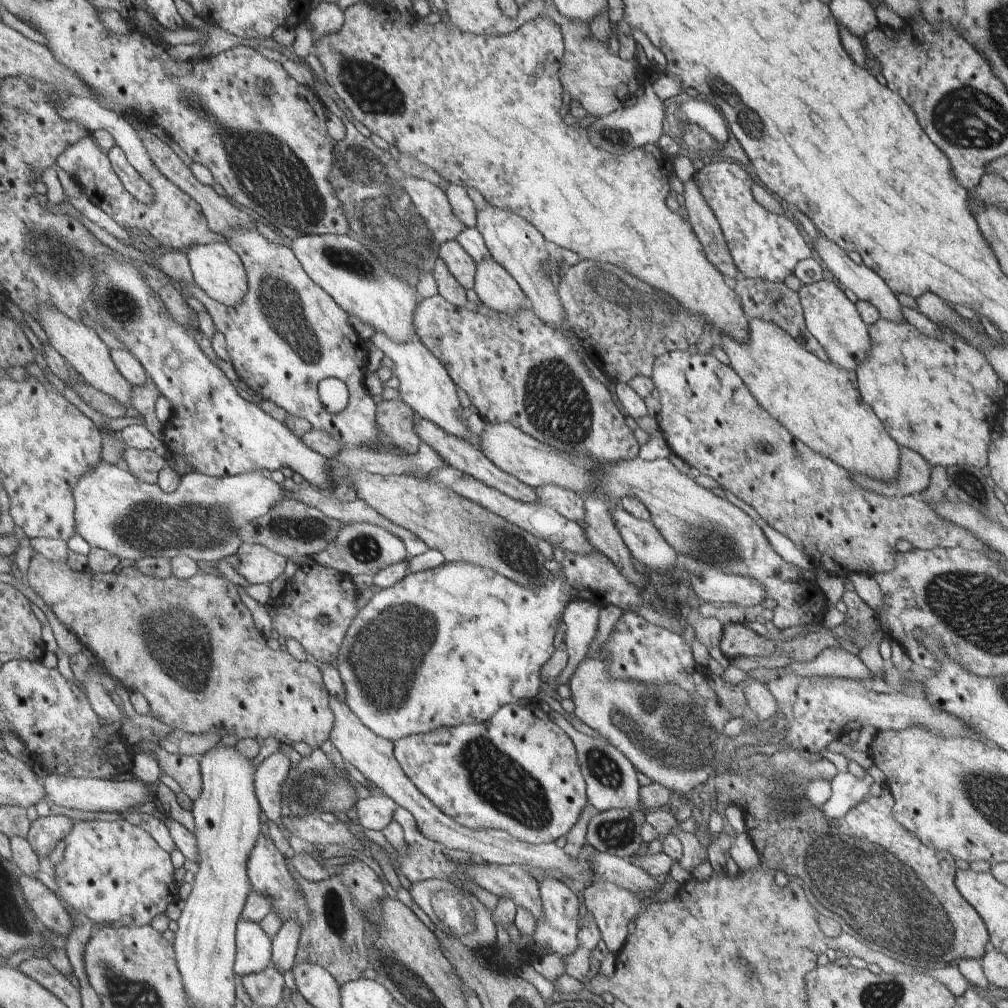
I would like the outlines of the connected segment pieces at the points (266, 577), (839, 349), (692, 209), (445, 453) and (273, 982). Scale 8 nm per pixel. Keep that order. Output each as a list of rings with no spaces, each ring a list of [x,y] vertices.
[[[243,543],[239,548],[239,552],[234,556],[233,561],[237,566],[234,568],[242,578],[248,580],[249,584],[269,584],[274,582],[282,572],[284,572],[284,566],[286,566],[287,559],[282,558],[282,555],[272,552],[269,548],[266,548],[261,544]]]
[[[823,278],[809,285],[801,285],[797,292],[805,325],[828,353],[832,364],[846,370],[856,370],[857,366],[866,360],[871,345],[868,325],[862,320],[856,305],[834,282]]]
[[[695,182],[683,184],[684,203],[688,210],[688,222],[703,246],[707,259],[728,278],[739,279],[741,274],[731,257],[729,248],[716,215],[701,195]]]
[[[418,414],[415,416],[414,432],[419,436],[419,439],[422,442],[431,445],[431,447],[443,457],[444,462],[451,467],[460,469],[463,473],[481,480],[484,484],[490,485],[492,488],[495,488],[516,500],[527,503],[539,502],[537,500],[535,488],[529,487],[527,484],[520,482],[515,476],[498,468],[480,449],[477,449],[468,441],[448,434],[443,428],[440,428],[429,420],[423,419]]]
[[[269,964],[263,971],[242,977],[244,990],[258,1007],[276,1007],[281,1004],[285,980],[283,974]]]

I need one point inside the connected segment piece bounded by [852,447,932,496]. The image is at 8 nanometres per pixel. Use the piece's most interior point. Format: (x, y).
(914, 473)

